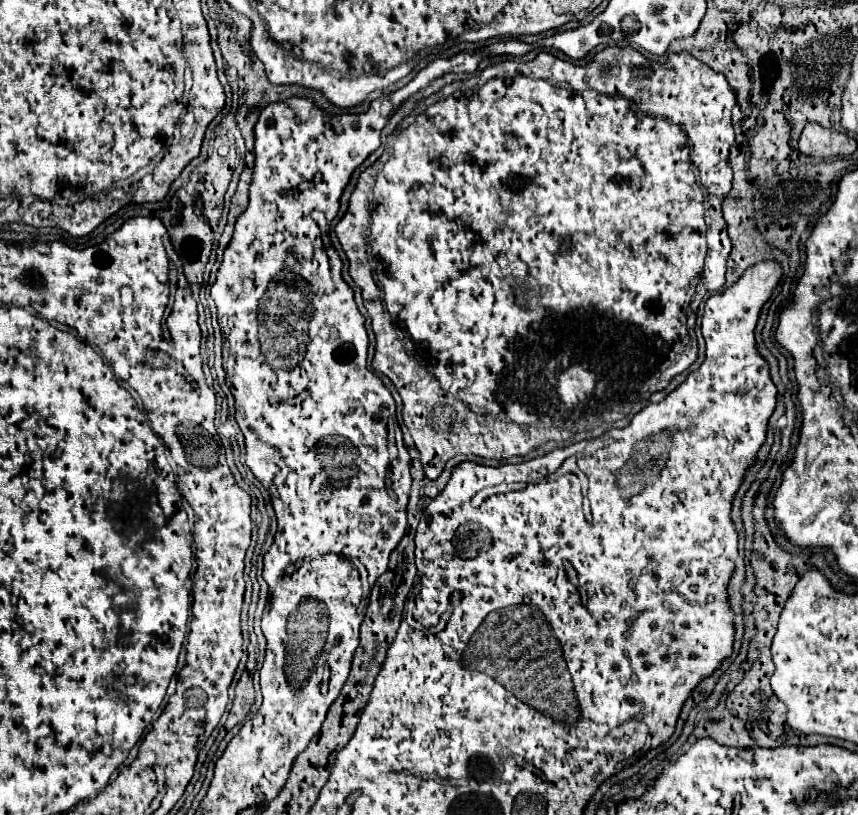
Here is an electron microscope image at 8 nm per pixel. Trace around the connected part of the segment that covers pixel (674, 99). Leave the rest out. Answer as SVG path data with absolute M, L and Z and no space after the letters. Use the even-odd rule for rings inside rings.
M608 48L608 50L600 52L596 56L596 60L590 62L588 66L576 66L576 64L558 60L548 52L540 52L530 62L522 64L516 60L506 60L504 66L496 64L466 82L454 82L448 86L448 90L446 88L442 90L442 98L444 100L438 100L438 102L436 102L436 94L430 98L424 98L418 104L418 108L408 118L404 118L400 122L400 134L396 136L396 140L392 144L392 156L388 158L388 162L384 164L384 168L380 172L374 170L372 180L376 180L376 184L372 182L372 186L370 186L370 182L366 182L370 178L370 174L366 170L362 174L360 186L354 190L354 196L350 198L348 212L344 214L340 224L336 226L336 236L342 244L342 248L356 248L358 288L362 290L362 294L366 294L366 310L372 318L372 328L376 334L376 354L374 354L372 366L374 366L374 370L386 374L392 380L392 384L396 386L398 394L402 396L402 402L404 402L402 418L414 438L416 450L420 452L422 468L430 480L436 480L440 476L440 472L444 470L444 464L450 458L454 458L456 454L476 454L480 458L494 458L494 460L506 460L510 456L526 456L530 450L534 450L536 446L542 444L542 434L544 434L546 442L548 440L570 442L574 436L572 432L596 428L596 426L626 418L638 400L650 396L648 390L642 392L642 382L646 378L650 378L652 372L656 372L656 368L660 370L662 366L668 366L668 362L678 352L682 352L684 344L688 342L686 308L688 308L692 294L694 294L694 288L698 284L704 258L706 258L706 264L704 264L704 272L702 272L702 284L704 282L716 282L716 284L724 282L726 258L732 248L730 236L726 232L726 222L722 220L722 200L726 198L726 194L732 188L732 168L728 164L728 150L734 142L730 112L736 106L736 92L728 86L728 82L722 74L714 74L710 66L702 64L700 60L690 56L688 52L670 54L664 64L658 64L658 62L650 62L646 56L642 56L634 48ZM458 176L476 176L476 180L458 180ZM370 188L372 188L374 200L372 200L372 212L368 214ZM366 232L370 232L368 240L371 253L376 254L384 262L384 268L386 268L378 276L380 282L376 280L376 270L370 268ZM392 320L402 328L404 344L406 344L406 348L410 348L410 352L416 354L418 360L414 360L414 356L404 350ZM420 356L426 358L426 366L430 368L430 372L422 364L418 364ZM636 360L642 360L642 370L640 370L640 374L634 376L634 368L638 368L638 364L634 366ZM596 376L598 376L598 384L610 384L610 388L606 388L606 392L614 392L614 396L596 396L596 400L590 398L594 392L594 386L596 386Z

